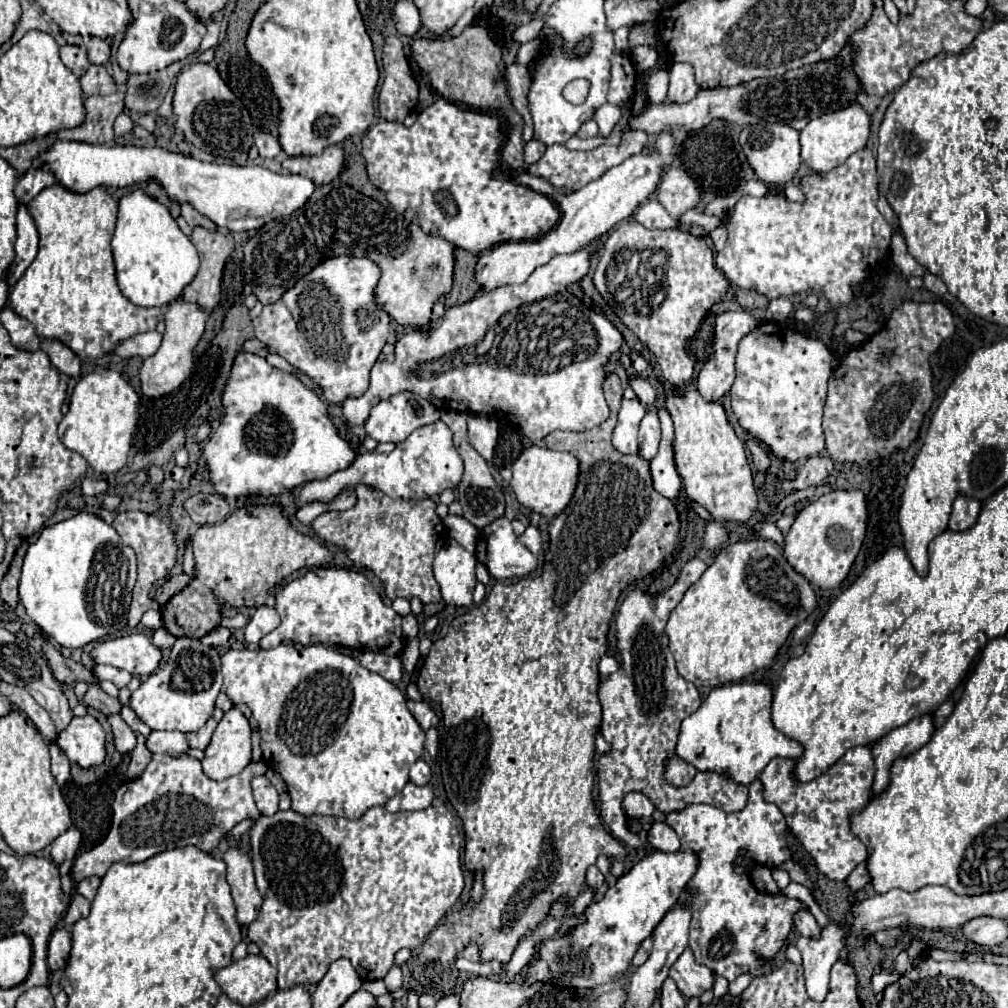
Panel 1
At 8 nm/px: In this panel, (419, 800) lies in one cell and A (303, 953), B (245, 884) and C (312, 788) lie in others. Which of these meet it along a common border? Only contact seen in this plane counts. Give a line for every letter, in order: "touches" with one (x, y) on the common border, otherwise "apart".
A: touches (406, 811)
B: apart
C: touches (396, 794)

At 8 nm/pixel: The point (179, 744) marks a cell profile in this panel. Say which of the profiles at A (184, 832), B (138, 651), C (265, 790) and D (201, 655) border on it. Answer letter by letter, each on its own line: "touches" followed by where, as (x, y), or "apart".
A: touches (178, 757)
B: apart
C: apart
D: touches (170, 730)

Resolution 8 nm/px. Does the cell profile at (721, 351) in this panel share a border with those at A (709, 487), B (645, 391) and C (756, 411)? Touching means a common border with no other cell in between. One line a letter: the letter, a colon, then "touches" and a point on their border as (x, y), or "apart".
A: touches (703, 397)
B: apart
C: touches (735, 358)

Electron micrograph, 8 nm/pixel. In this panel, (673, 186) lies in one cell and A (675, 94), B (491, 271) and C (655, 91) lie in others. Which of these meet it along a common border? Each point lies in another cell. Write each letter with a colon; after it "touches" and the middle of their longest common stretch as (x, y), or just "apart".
A: apart
B: touches (661, 177)
C: apart

